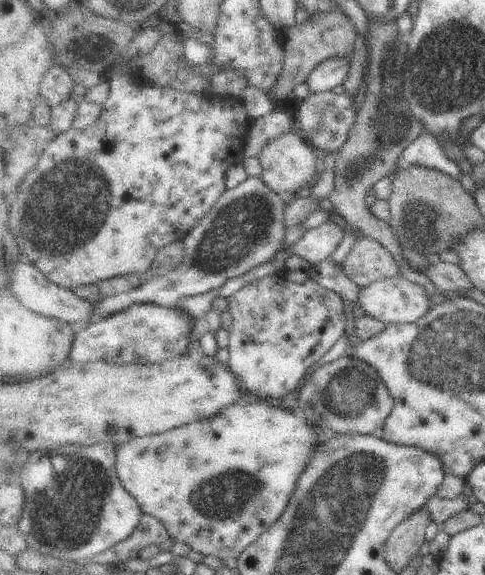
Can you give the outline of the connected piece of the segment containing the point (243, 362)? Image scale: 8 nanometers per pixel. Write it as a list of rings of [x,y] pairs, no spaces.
[[[272,275],[260,280],[248,280],[244,289],[229,298],[235,323],[230,332],[230,369],[239,377],[242,387],[262,400],[279,403],[291,395],[307,371],[323,357],[330,356],[333,347],[347,334],[348,317],[345,300],[337,291],[327,289],[314,278],[307,283],[294,283]]]

